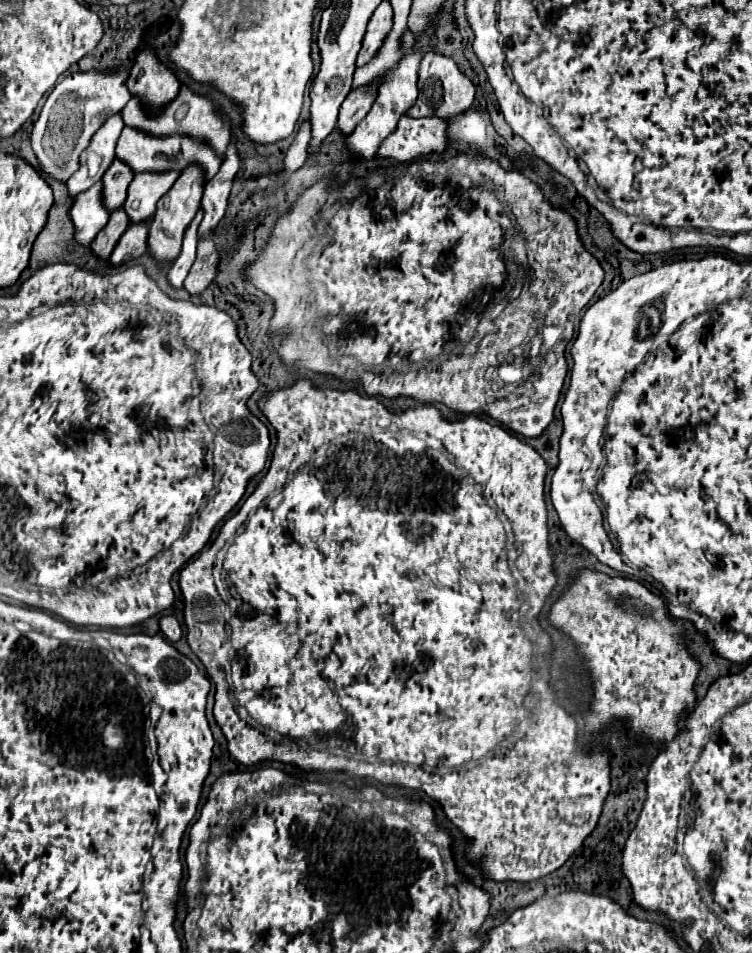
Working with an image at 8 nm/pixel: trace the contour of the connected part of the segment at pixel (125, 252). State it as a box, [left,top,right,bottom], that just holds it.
[108,225,148,265]

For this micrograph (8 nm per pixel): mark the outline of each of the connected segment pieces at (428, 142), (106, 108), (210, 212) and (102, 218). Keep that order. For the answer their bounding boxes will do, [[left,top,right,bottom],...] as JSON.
[[376,117,450,163],[30,69,132,183],[198,141,240,239],[70,183,108,247]]

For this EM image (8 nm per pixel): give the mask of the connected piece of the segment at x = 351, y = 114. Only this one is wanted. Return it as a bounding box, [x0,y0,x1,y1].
[338,93,376,135]

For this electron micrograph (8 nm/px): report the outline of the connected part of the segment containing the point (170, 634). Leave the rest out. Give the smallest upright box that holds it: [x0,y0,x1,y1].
[160,617,182,643]

